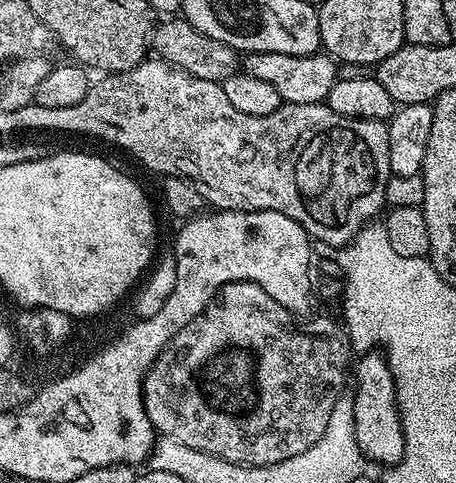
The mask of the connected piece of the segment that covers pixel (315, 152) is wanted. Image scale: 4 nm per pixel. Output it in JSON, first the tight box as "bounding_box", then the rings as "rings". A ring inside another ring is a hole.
{"bounding_box":[88,56,390,248],"rings":[[[159,56],[149,57],[139,62],[132,70],[125,70],[123,74],[109,73],[100,83],[89,85],[88,95],[88,126],[92,130],[100,130],[100,140],[105,143],[113,142],[121,146],[128,154],[133,154],[148,170],[153,170],[159,176],[182,177],[188,179],[202,191],[202,198],[209,207],[217,210],[253,210],[254,212],[282,212],[282,216],[290,216],[298,224],[302,224],[309,239],[317,243],[325,242],[331,248],[343,248],[355,238],[365,224],[371,223],[376,213],[379,215],[385,209],[384,193],[390,177],[388,168],[388,127],[384,122],[375,122],[369,118],[347,118],[334,112],[324,102],[314,104],[290,104],[285,102],[278,108],[278,112],[270,112],[270,116],[246,116],[246,112],[238,112],[234,104],[226,96],[223,85],[214,80],[202,80],[174,64],[164,61]]]}

